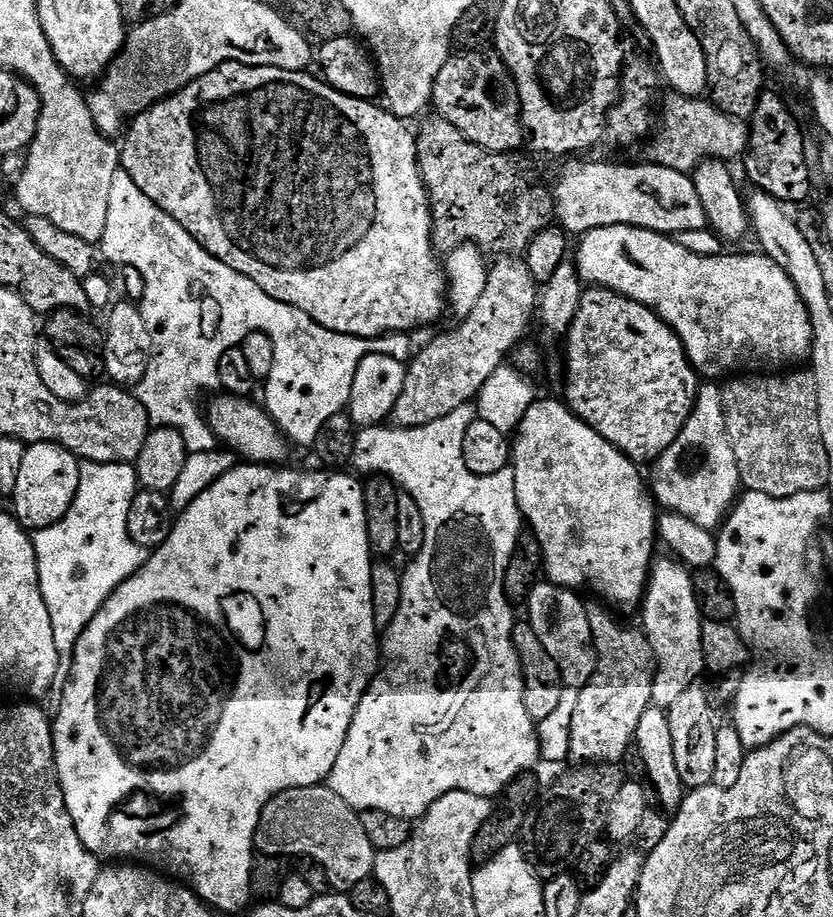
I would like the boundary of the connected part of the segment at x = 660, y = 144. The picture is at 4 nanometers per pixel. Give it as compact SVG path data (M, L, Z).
M672 94L664 100L664 113L659 113L658 127L651 137L647 159L670 170L693 173L705 160L739 161L748 148L749 125L728 116L711 99L695 100L692 96Z

